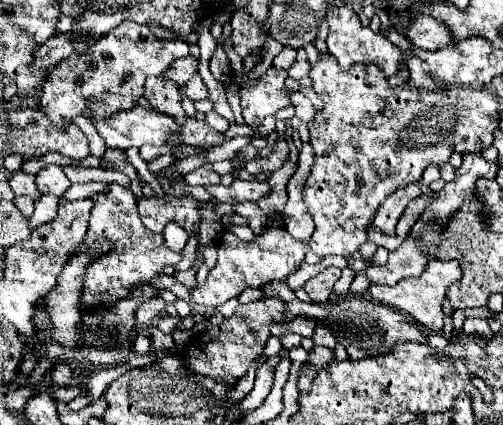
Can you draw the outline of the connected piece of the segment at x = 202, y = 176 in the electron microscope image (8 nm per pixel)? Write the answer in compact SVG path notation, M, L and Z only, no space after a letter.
M204 164L198 170L186 174L186 184L190 186L210 186L210 184L220 184L220 176L212 170L212 164Z

